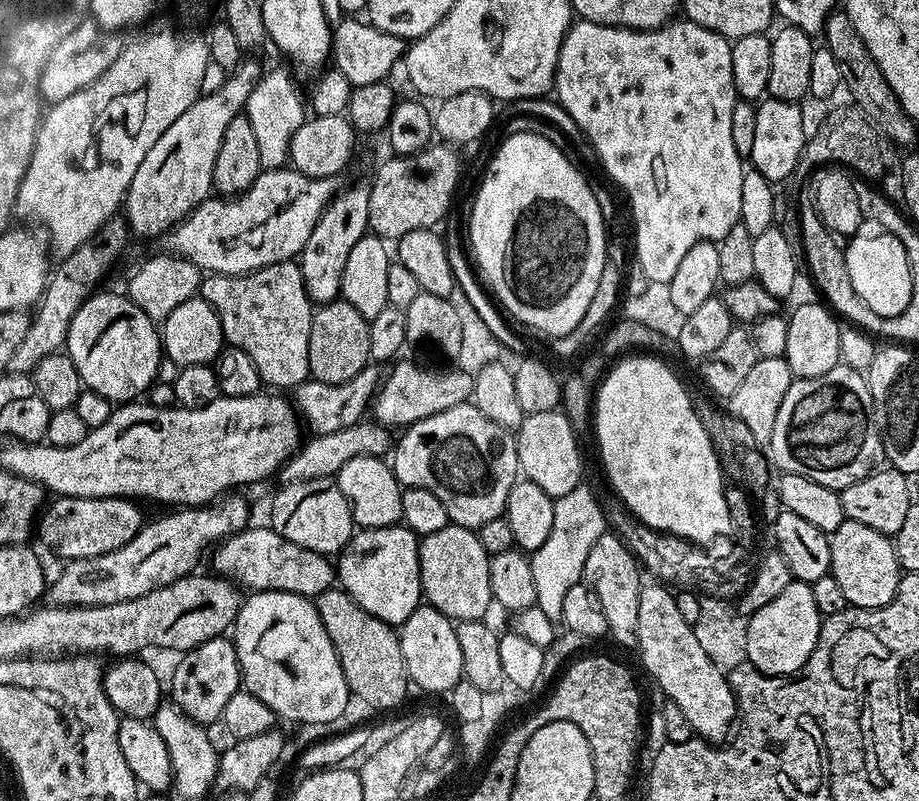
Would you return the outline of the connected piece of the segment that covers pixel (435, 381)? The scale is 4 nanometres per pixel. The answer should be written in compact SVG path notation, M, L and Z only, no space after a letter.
M400 358L391 365L392 368L383 377L382 383L374 397L375 419L392 430L400 430L409 424L416 424L422 418L430 418L442 410L450 410L450 406L467 404L471 401L474 390L474 376L471 371L463 372L460 368L423 368L412 360Z

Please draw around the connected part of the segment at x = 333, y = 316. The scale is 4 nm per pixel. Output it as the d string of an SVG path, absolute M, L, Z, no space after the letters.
M342 298L331 300L329 304L319 305L313 311L310 322L310 346L308 347L308 374L311 379L327 384L350 382L354 374L369 367L370 322L350 302Z

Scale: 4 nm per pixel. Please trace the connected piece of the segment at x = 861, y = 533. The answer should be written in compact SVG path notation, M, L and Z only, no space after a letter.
M845 519L838 530L834 530L828 538L830 542L831 575L838 578L838 586L846 593L849 605L856 610L879 610L882 606L893 603L896 591L902 579L902 569L896 557L896 545L889 537L878 530L870 530L870 526L862 526L862 522Z

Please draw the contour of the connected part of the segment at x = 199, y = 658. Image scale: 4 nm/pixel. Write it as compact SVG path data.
M227 635L215 636L194 646L177 660L180 661L172 672L171 703L195 724L212 726L215 720L217 723L223 717L226 702L242 688L235 643Z

